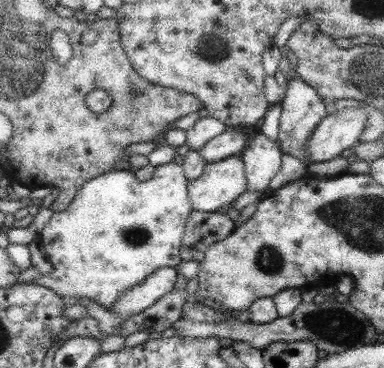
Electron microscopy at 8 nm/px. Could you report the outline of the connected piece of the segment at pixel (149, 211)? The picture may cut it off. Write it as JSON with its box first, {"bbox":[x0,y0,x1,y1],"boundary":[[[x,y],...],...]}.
{"bbox":[35,162,194,309],"boundary":[[[172,162],[166,163],[166,165],[156,166],[152,179],[144,182],[138,181],[135,174],[129,172],[128,169],[106,172],[105,174],[87,181],[80,188],[80,193],[74,198],[72,205],[64,211],[55,212],[51,220],[46,223],[47,226],[40,235],[40,241],[44,244],[50,257],[50,261],[54,265],[54,271],[48,276],[39,277],[35,283],[43,285],[44,287],[52,288],[69,302],[74,301],[75,298],[88,297],[90,301],[98,303],[100,307],[106,309],[114,307],[116,305],[116,299],[120,299],[120,295],[124,295],[124,290],[131,289],[132,286],[139,285],[140,282],[146,281],[150,275],[154,274],[155,271],[160,268],[175,268],[180,262],[182,262],[182,255],[180,254],[182,235],[184,235],[184,227],[187,227],[186,221],[188,221],[188,218],[194,209],[192,205],[188,203],[188,187],[188,178],[187,175],[184,175],[183,168]]]}

